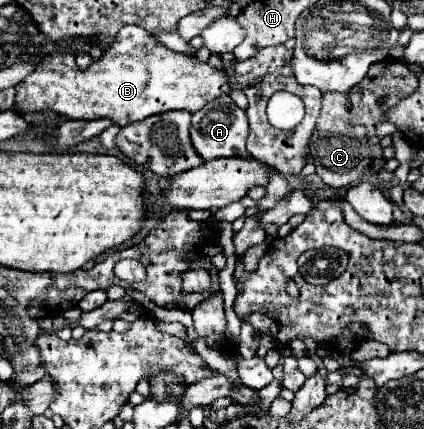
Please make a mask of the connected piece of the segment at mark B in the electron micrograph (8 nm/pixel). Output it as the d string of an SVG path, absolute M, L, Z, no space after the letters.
M122 26L118 32L114 44L110 50L102 54L100 60L92 62L92 66L86 72L80 72L76 68L76 56L74 54L52 54L44 56L36 70L28 74L18 86L16 86L16 110L24 112L44 112L54 110L60 116L76 118L76 120L98 120L108 118L118 126L128 126L132 122L144 120L154 114L164 114L170 110L186 110L190 114L198 112L206 102L212 102L214 98L230 94L230 80L224 70L212 68L208 62L198 62L196 58L188 54L174 52L166 48L162 42L154 38L154 34L146 32L140 26Z

